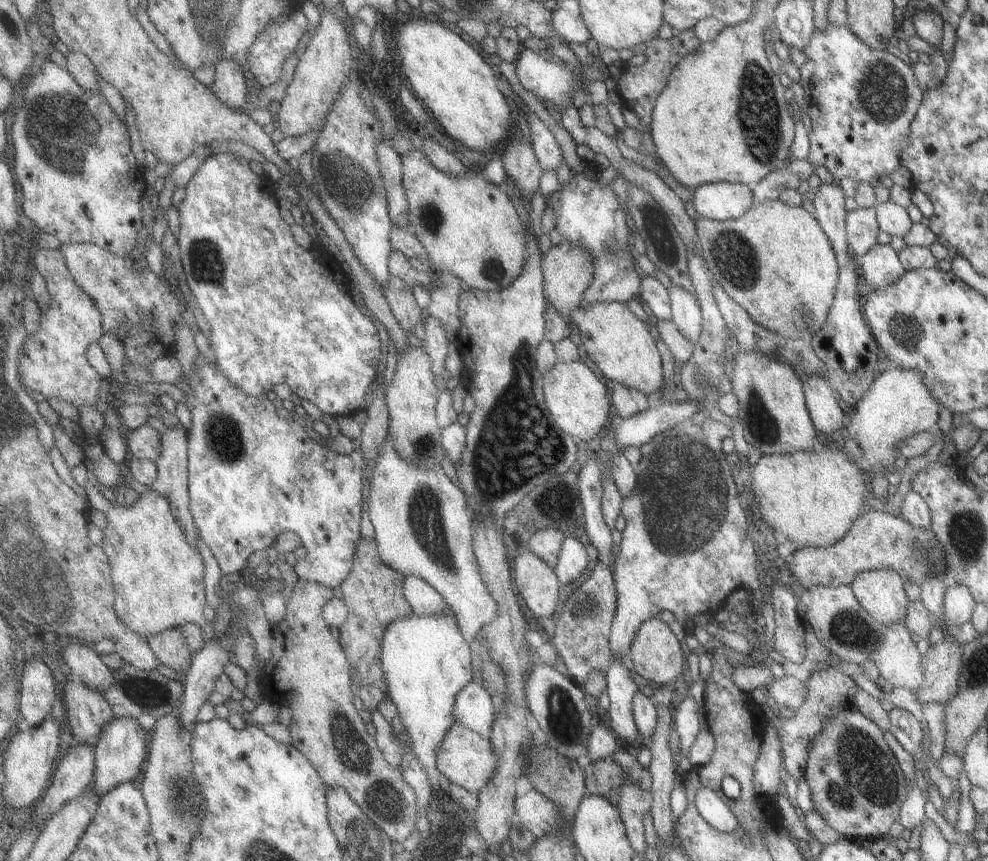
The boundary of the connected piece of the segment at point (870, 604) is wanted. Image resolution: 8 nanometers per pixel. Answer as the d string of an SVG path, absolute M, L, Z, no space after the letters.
M892 569L859 572L849 584L860 606L882 626L903 621L909 598L903 578Z

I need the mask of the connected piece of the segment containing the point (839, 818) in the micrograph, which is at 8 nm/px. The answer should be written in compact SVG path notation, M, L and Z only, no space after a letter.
M854 706L844 708L835 717L825 721L822 732L811 740L803 778L808 783L814 811L843 838L851 837L856 841L888 837L890 826L899 820L899 810L907 795L908 781L884 739L883 730Z

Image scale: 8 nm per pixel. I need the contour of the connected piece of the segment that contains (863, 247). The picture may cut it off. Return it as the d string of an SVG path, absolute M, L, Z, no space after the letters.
M875 206L848 211L845 216L845 229L853 254L866 254L877 243L877 234L881 231L876 220Z

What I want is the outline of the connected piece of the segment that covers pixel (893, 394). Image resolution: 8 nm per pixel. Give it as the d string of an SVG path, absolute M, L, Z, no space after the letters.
M887 365L854 408L849 410L845 433L862 449L862 464L866 472L881 472L886 476L887 465L894 465L900 458L898 445L917 432L930 430L937 424L940 410L941 406L932 398L930 389L922 383L919 371Z

